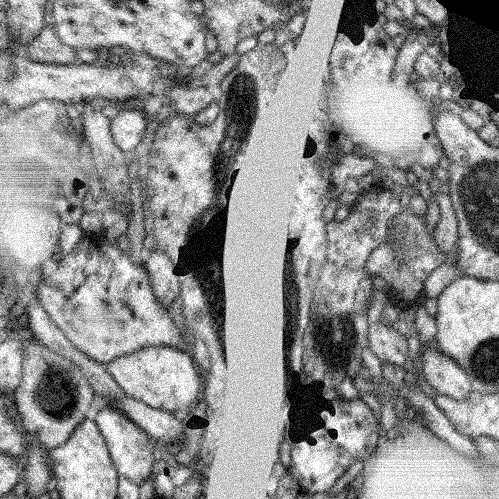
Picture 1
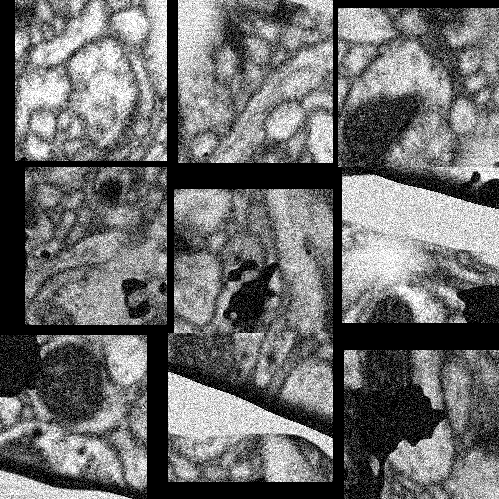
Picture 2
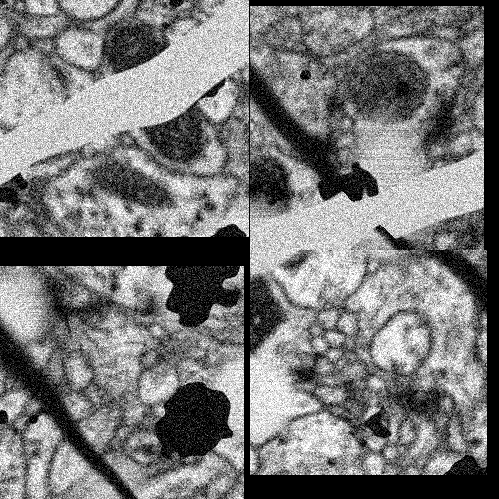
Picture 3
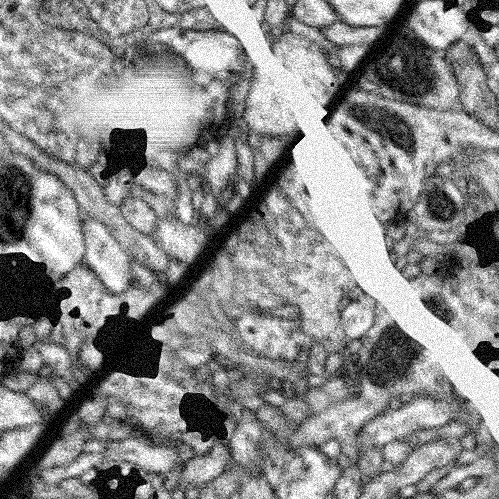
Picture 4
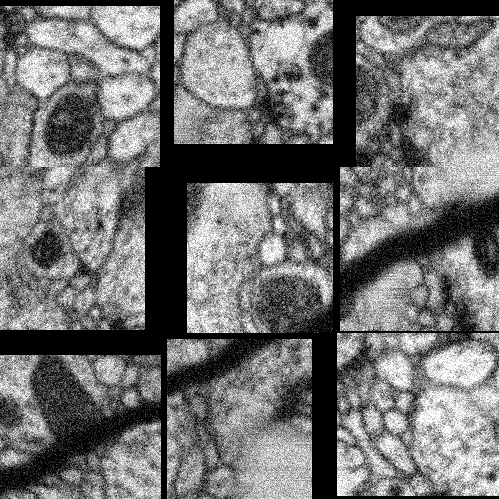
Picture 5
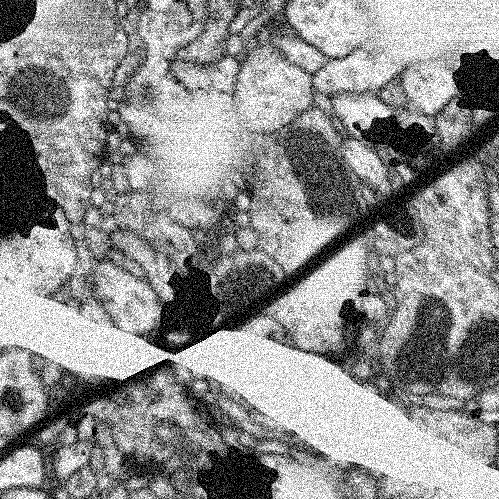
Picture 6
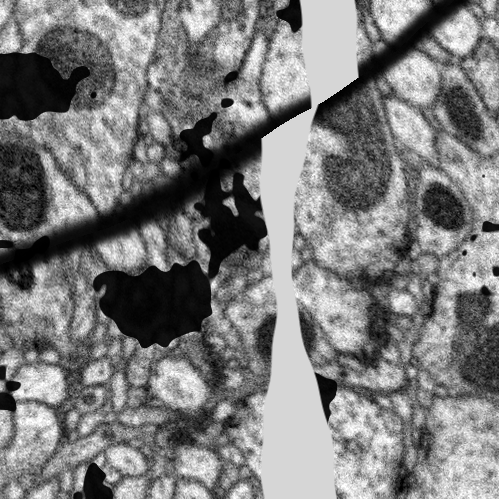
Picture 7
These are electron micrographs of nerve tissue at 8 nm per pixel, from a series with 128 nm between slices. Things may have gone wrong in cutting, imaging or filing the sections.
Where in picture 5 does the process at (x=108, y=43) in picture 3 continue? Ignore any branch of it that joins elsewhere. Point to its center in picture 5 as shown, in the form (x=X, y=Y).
(x=67, y=126)

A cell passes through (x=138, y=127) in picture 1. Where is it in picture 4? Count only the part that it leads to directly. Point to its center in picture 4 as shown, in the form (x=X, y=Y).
(x=357, y=318)

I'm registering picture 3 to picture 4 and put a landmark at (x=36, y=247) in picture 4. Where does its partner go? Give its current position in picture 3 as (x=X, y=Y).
(x=325, y=262)

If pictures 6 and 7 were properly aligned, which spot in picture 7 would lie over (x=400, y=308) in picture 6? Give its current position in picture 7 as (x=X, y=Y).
(x=431, y=306)

